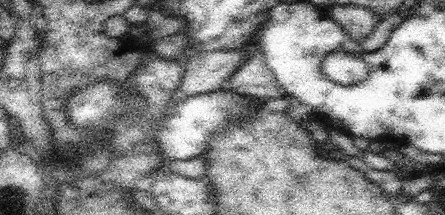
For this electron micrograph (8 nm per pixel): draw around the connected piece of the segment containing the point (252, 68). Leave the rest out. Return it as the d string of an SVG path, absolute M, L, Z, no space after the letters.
M249 42L242 49L248 49L251 57L229 78L225 88L264 102L284 97L286 94L267 65L258 43Z

